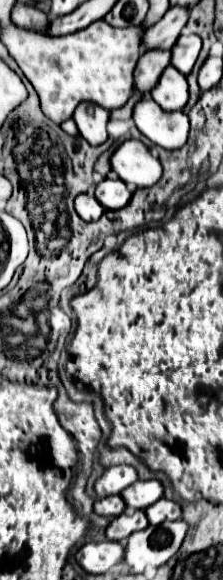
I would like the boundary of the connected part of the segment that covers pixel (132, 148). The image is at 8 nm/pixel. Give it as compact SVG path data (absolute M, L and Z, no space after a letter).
M135 139L119 145L111 155L111 169L121 181L133 187L151 187L161 179L161 163L149 153L149 149Z

